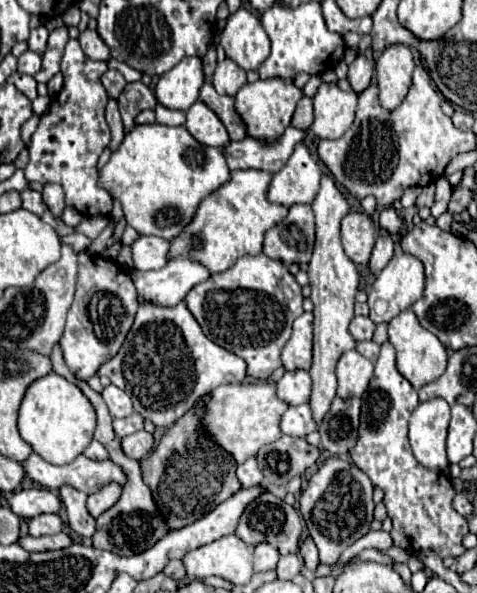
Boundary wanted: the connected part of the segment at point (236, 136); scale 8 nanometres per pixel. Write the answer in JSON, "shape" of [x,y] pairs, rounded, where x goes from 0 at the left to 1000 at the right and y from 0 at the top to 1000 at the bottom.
{"shape":[[[430,138],[426,148],[421,148],[421,155],[417,155],[417,169],[430,172],[459,196],[459,202],[472,209],[484,236],[509,236],[518,229],[514,212],[509,212],[501,192],[493,189],[493,179],[488,179],[493,169],[484,162],[455,159],[451,148],[447,148],[447,142]]]}

